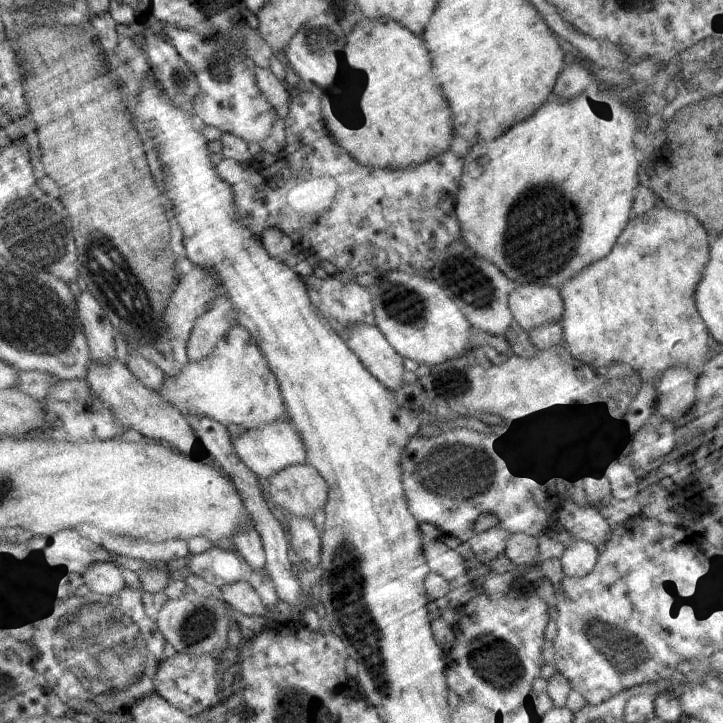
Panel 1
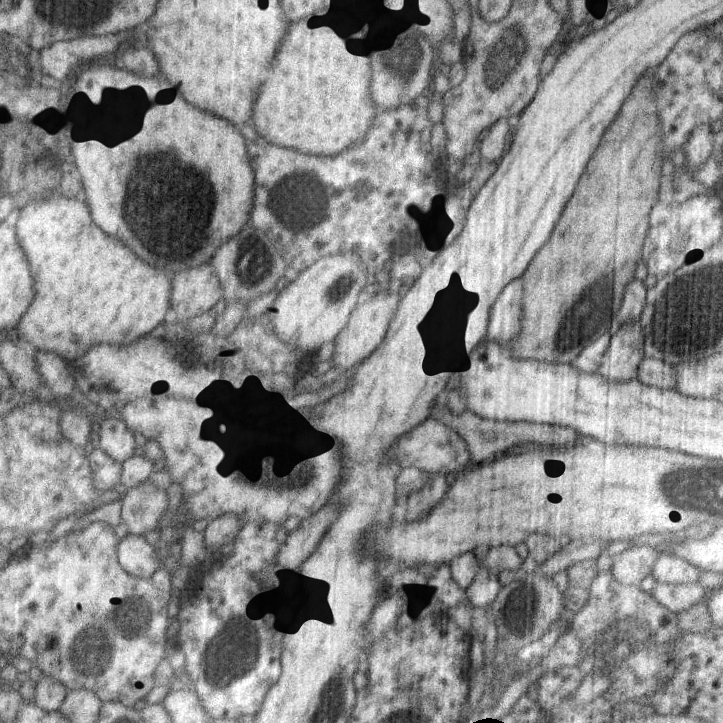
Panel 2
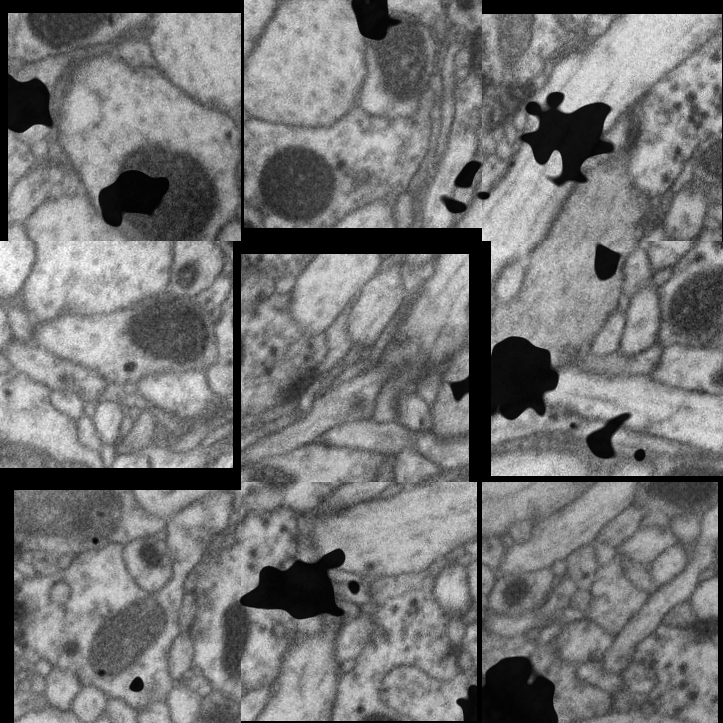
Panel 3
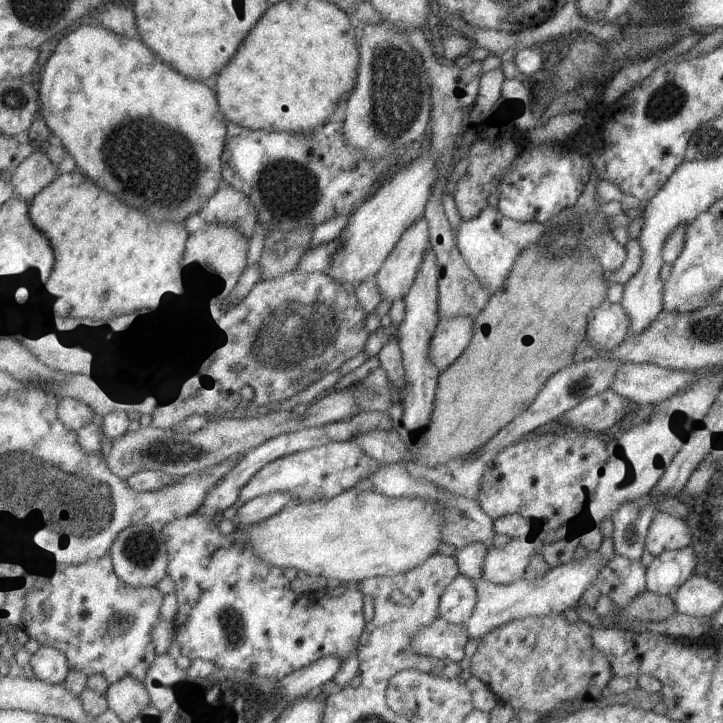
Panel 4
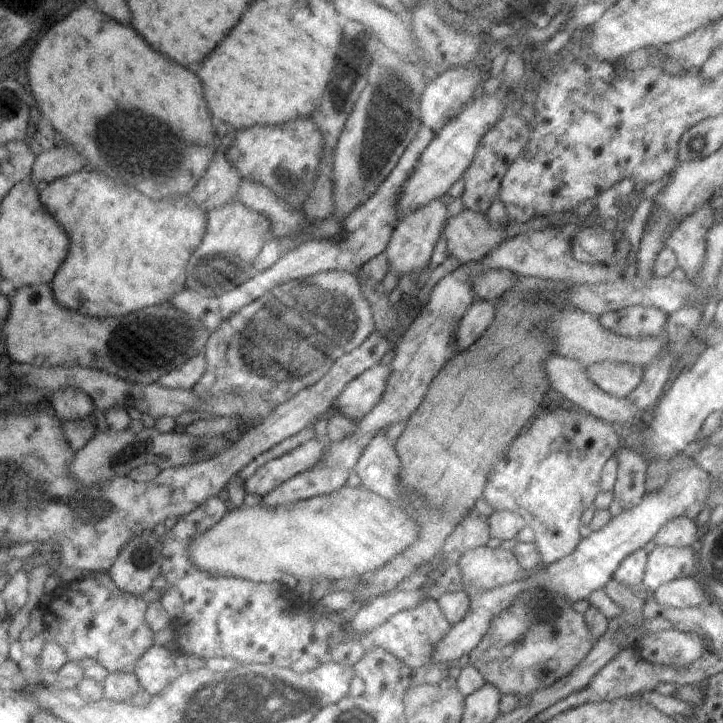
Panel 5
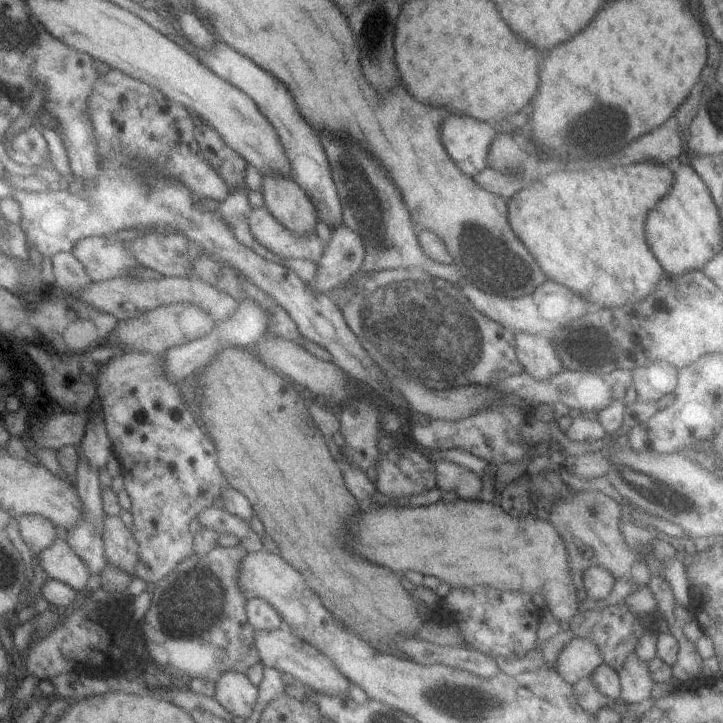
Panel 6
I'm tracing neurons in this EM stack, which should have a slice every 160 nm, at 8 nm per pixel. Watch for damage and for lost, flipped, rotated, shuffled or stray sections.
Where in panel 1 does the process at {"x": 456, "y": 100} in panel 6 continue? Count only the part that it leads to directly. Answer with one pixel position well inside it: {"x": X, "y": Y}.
{"x": 386, "y": 111}

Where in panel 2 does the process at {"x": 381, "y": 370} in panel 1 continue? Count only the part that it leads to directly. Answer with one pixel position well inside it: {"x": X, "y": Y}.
{"x": 369, "y": 322}

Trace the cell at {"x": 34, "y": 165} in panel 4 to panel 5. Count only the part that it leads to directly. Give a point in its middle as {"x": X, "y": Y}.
{"x": 64, "y": 161}

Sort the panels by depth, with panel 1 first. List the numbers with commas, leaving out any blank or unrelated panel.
1, 2, 3, 4, 5, 6

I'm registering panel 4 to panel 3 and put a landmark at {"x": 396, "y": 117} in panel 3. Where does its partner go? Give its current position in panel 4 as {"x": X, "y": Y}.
{"x": 393, "y": 130}

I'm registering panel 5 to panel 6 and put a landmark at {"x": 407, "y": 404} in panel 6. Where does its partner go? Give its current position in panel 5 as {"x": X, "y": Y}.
{"x": 315, "y": 404}

